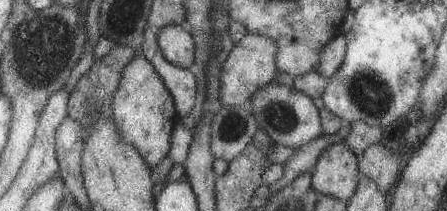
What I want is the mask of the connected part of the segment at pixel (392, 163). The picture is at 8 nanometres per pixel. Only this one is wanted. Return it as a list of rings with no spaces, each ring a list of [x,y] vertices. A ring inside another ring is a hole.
[[[370,145],[364,149],[358,161],[358,179],[368,177],[376,183],[378,191],[386,195],[386,191],[394,185],[398,175],[398,159],[382,145]]]

